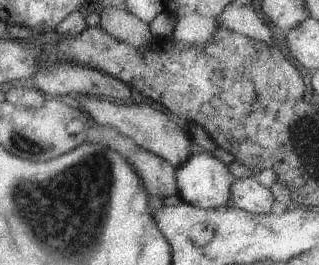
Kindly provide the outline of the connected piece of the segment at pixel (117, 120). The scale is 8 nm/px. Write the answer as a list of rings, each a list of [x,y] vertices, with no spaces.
[[[88,95],[73,96],[73,104],[90,115],[91,122],[100,125],[109,125],[117,129],[123,136],[127,136],[135,144],[151,154],[159,155],[166,160],[173,168],[181,164],[190,155],[190,138],[185,129],[179,129],[165,114],[151,108],[146,104],[133,104],[127,106],[124,102],[113,100],[97,100],[97,97]]]

